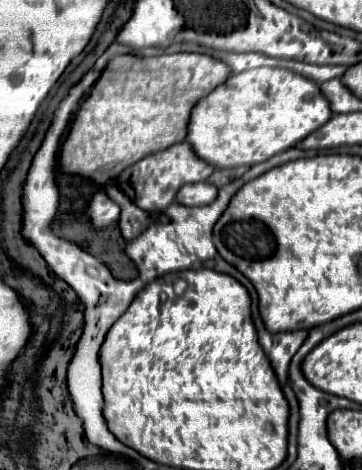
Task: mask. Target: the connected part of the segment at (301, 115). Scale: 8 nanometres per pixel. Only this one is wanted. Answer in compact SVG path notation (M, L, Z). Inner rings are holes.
M259 67L249 69L237 75L231 75L225 83L221 83L217 89L213 89L209 95L201 97L189 115L187 123L187 135L185 141L191 145L193 153L203 159L205 163L217 167L217 169L229 169L229 167L241 167L241 165L255 165L261 161L267 161L269 157L291 149L301 137L307 137L313 133L313 129L319 129L325 121L331 117L329 103L325 97L321 97L319 87L289 71L289 69L277 69L277 67Z

